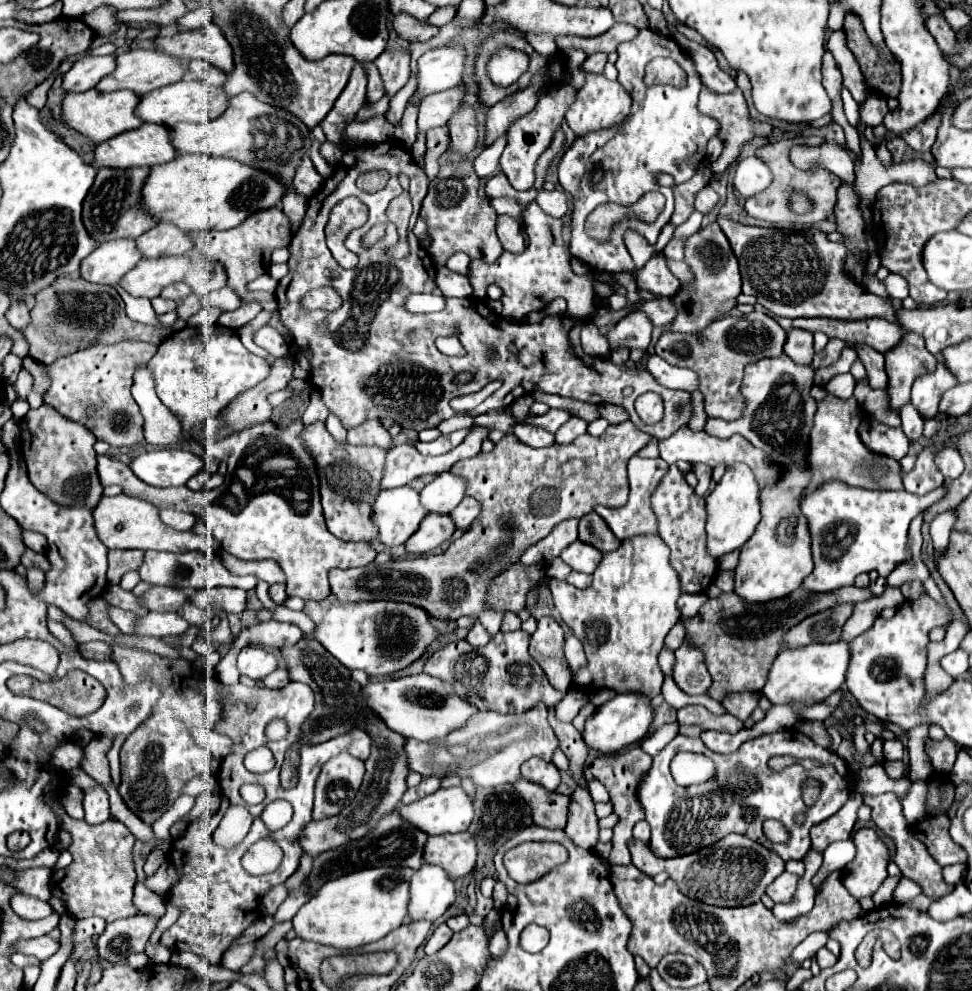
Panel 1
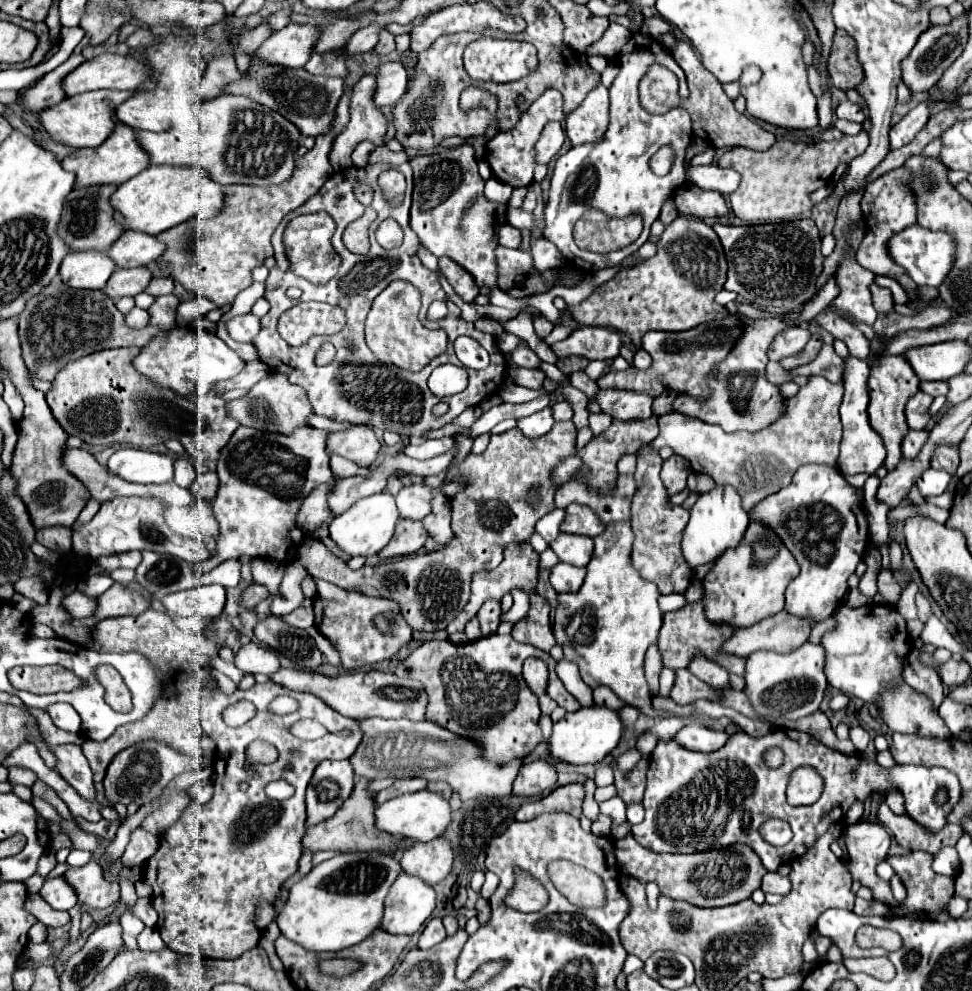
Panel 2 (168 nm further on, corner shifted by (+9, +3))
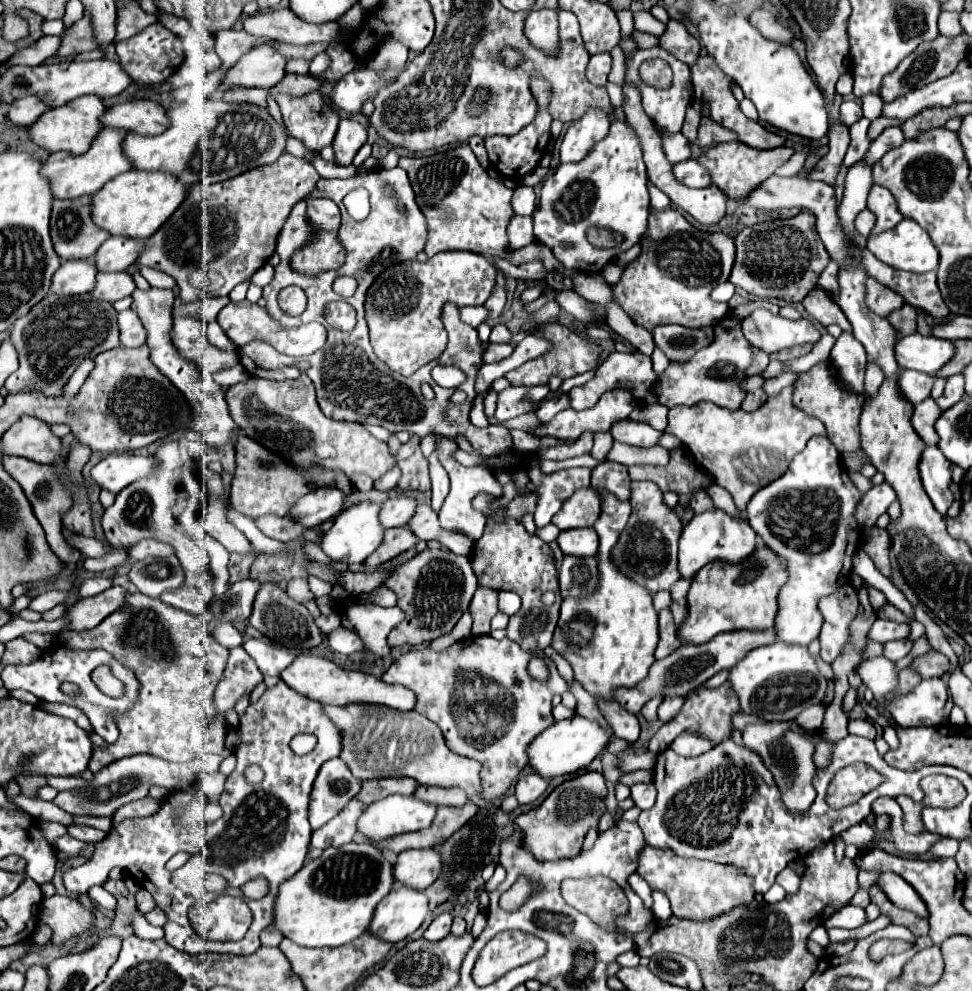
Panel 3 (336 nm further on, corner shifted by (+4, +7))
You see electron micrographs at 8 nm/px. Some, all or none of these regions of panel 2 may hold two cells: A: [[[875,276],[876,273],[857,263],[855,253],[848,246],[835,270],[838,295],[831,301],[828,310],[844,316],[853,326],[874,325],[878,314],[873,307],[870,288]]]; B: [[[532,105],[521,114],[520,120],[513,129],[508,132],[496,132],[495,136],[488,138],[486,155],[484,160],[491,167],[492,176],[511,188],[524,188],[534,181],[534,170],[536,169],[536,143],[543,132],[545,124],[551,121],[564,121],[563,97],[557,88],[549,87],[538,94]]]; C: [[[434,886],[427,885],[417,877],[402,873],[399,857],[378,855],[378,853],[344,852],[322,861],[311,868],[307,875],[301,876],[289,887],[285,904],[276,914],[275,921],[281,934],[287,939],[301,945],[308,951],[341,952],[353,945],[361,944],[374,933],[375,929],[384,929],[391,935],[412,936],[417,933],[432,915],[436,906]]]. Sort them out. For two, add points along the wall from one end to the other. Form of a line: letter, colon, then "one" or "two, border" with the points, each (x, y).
A: one
B: one
C: two, border (401, 873), (394, 879), (384, 898), (379, 927)

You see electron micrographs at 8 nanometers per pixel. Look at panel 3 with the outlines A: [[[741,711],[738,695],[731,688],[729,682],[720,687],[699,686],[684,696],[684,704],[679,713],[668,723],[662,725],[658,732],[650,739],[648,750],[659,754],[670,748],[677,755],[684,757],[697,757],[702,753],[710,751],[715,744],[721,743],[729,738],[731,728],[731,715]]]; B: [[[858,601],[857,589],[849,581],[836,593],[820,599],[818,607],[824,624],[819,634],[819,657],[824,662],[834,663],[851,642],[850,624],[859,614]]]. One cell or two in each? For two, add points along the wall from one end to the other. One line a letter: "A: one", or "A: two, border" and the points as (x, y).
A: two, border (715, 743), (697, 732), (682, 731), (669, 744), (670, 747)
B: one

